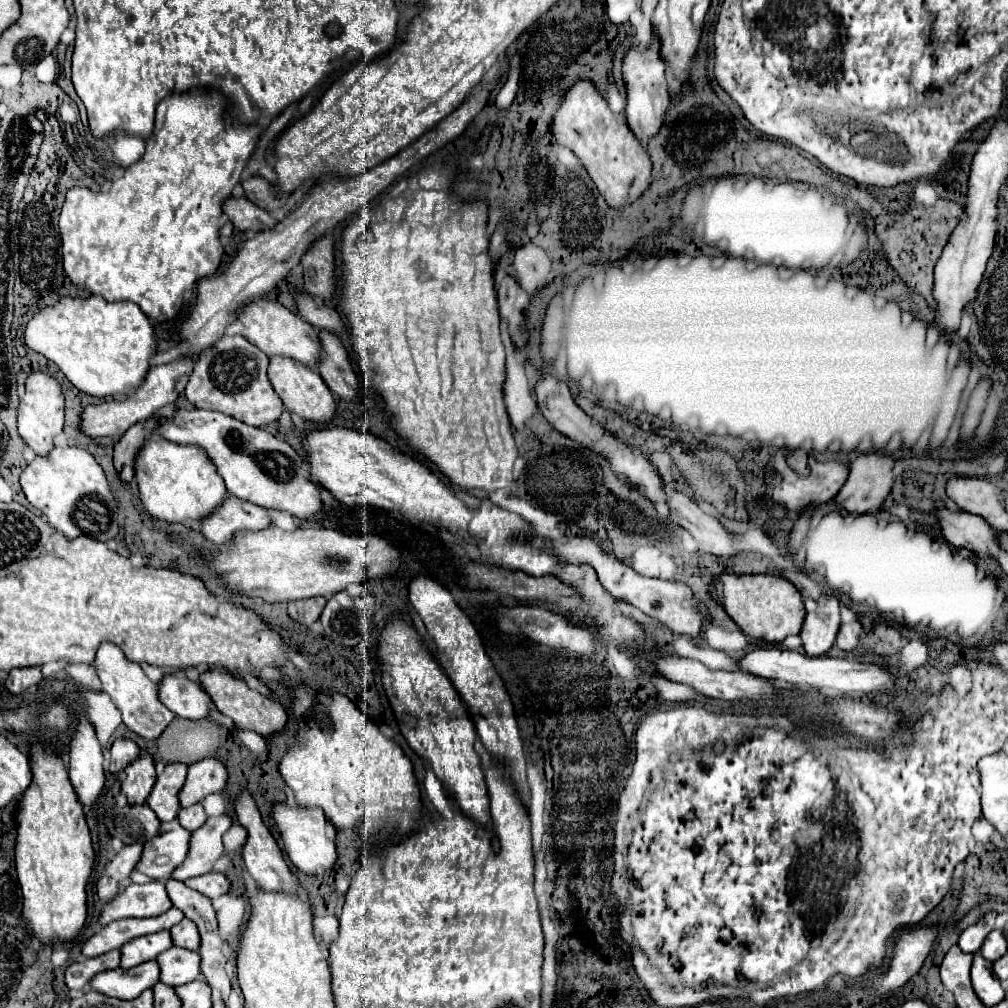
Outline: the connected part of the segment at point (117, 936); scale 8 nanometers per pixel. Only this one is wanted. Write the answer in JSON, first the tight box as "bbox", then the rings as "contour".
{"bbox":[83,908,185,958],"contour":[[[171,908],[165,914],[153,916],[153,918],[125,918],[125,920],[111,922],[109,926],[103,928],[103,932],[93,934],[83,944],[83,954],[89,958],[101,956],[109,950],[121,948],[123,944],[127,944],[129,940],[135,940],[139,936],[147,936],[147,934],[153,934],[159,930],[171,930],[183,918],[185,916],[179,908]]]}

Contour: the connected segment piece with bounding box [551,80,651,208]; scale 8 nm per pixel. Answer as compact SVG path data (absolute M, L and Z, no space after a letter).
M579 80L553 116L553 136L587 168L597 190L611 208L625 208L639 200L651 184L651 160L637 142L623 114L613 114L603 96L587 80Z

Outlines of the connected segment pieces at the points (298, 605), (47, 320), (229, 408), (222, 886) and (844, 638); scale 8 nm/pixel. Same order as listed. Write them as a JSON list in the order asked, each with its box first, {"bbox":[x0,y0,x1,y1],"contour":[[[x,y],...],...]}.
[{"bbox":[287,596,325,626],"contour":[[[315,596],[315,598],[307,598],[307,600],[291,600],[287,602],[289,608],[289,616],[305,626],[311,626],[313,622],[319,620],[323,608],[325,608],[325,598],[323,596]]]},{"bbox":[25,296,157,398],"contour":[[[89,296],[87,300],[63,298],[59,304],[39,310],[37,316],[33,316],[33,320],[27,324],[25,342],[29,348],[55,362],[75,388],[99,398],[135,392],[151,368],[151,358],[157,354],[155,328],[145,312],[135,302],[107,302],[103,296]]]},{"bbox":[185,336,283,426],"contour":[[[221,336],[213,348],[207,348],[193,370],[185,394],[191,404],[205,410],[217,410],[233,416],[249,426],[267,426],[277,422],[283,412],[283,402],[273,390],[269,376],[269,358],[243,336]]]},{"bbox":[185,872,231,900],"contour":[[[207,872],[207,874],[203,874],[203,876],[185,880],[185,884],[187,884],[189,888],[205,894],[205,896],[211,898],[211,900],[227,894],[229,888],[231,888],[231,882],[229,882],[229,878],[227,878],[223,872]]]},{"bbox":[837,620,863,652],"contour":[[[855,620],[855,622],[849,622],[849,624],[843,624],[841,626],[841,632],[839,632],[839,638],[837,638],[837,646],[845,652],[851,652],[859,646],[859,640],[863,636],[863,626]]]}]

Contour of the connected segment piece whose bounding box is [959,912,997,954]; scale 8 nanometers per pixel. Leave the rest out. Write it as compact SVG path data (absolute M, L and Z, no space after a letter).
M989 912L989 914L985 914L977 924L973 924L971 928L967 928L963 934L961 934L961 938L959 938L959 948L963 950L963 952L967 952L967 954L973 954L973 952L977 952L979 948L981 948L981 944L983 944L983 940L987 938L987 934L993 930L993 926L995 926L995 912Z

